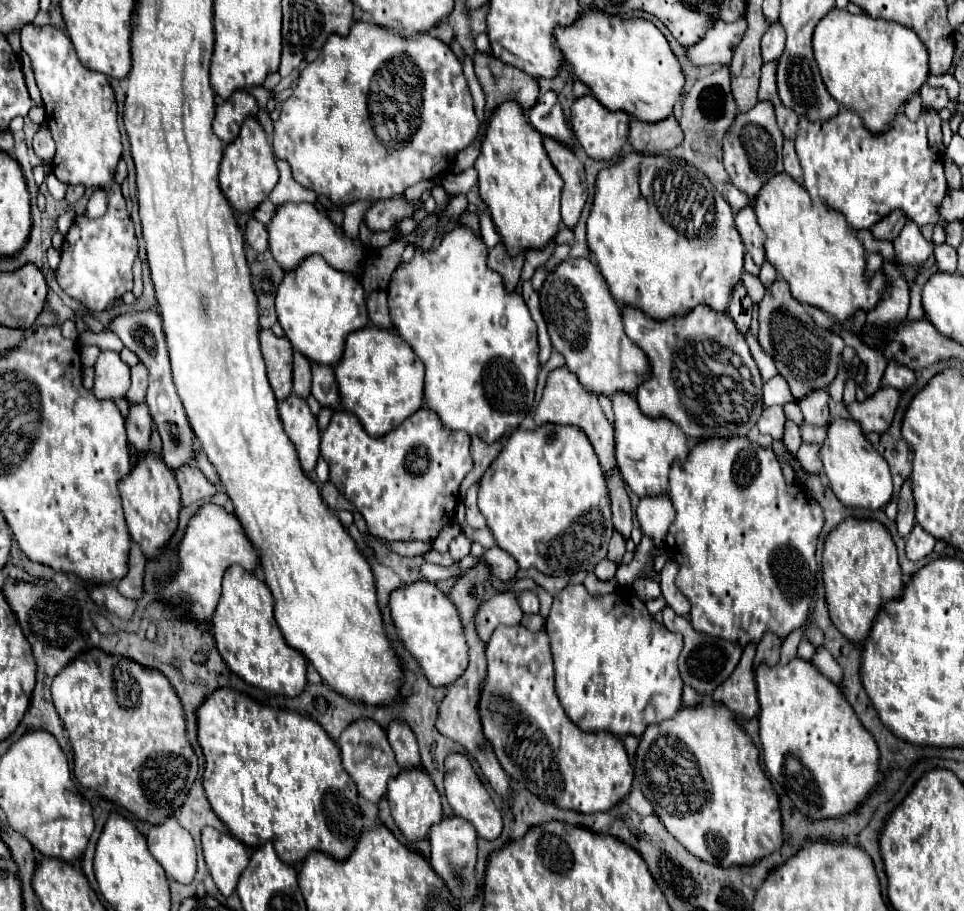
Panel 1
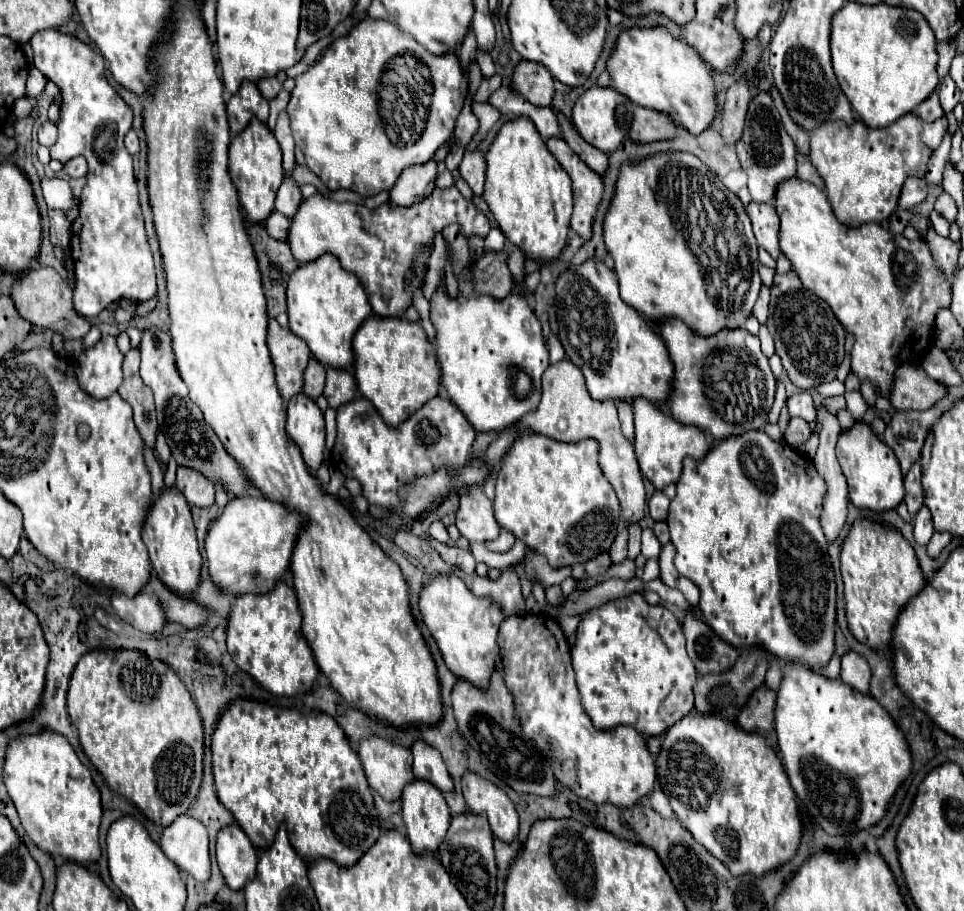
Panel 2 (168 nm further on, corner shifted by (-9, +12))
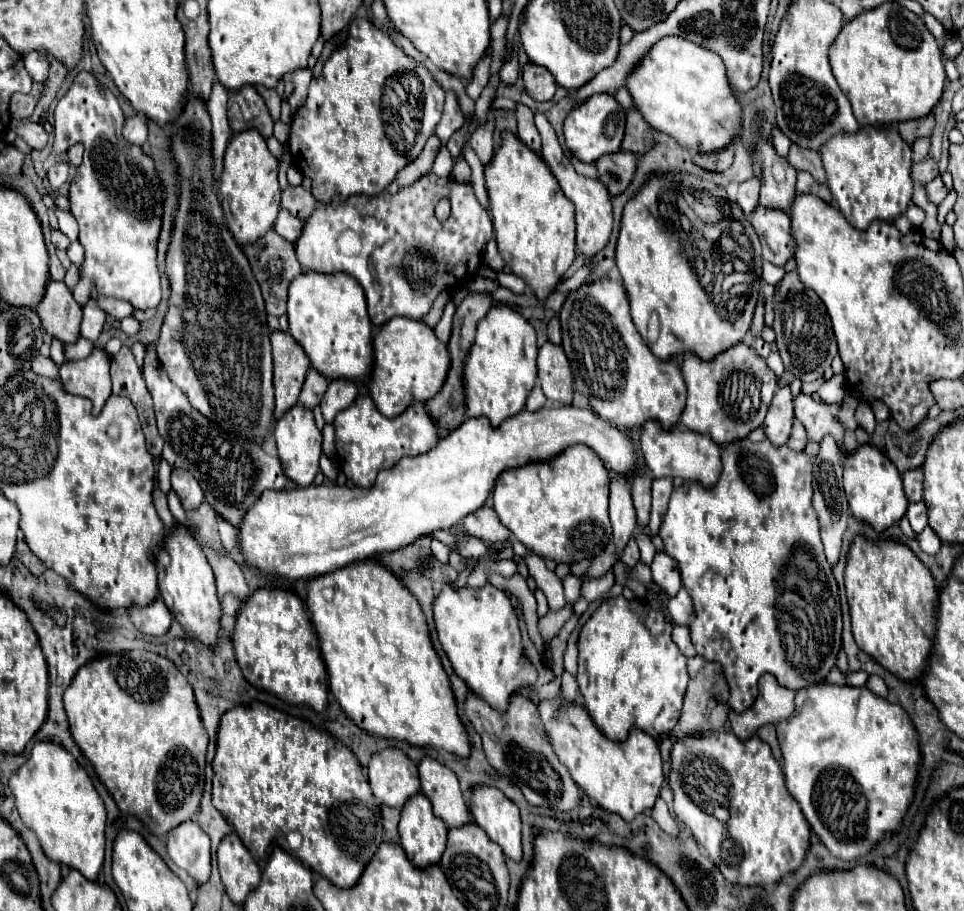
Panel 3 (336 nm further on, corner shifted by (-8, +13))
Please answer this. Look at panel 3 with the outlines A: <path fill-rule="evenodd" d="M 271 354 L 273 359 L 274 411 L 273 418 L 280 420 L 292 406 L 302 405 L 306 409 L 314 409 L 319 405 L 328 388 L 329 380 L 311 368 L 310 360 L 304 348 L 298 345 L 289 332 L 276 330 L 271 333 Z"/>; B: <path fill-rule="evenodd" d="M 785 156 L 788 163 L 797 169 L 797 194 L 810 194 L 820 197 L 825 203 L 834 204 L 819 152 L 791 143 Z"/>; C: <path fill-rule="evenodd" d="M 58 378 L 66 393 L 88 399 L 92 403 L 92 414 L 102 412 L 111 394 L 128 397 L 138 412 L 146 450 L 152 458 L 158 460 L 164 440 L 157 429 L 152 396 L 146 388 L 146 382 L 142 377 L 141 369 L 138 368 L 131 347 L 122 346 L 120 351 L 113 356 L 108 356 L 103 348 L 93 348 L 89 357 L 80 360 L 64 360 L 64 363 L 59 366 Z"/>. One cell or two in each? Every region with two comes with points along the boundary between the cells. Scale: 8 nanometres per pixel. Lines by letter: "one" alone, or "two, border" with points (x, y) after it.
A: two, border (310, 367), (304, 374), (304, 380), (297, 398), (298, 403)
B: two, border (797, 171), (807, 171), (817, 181), (826, 184)
C: two, border (111, 356), (109, 359), (111, 393)

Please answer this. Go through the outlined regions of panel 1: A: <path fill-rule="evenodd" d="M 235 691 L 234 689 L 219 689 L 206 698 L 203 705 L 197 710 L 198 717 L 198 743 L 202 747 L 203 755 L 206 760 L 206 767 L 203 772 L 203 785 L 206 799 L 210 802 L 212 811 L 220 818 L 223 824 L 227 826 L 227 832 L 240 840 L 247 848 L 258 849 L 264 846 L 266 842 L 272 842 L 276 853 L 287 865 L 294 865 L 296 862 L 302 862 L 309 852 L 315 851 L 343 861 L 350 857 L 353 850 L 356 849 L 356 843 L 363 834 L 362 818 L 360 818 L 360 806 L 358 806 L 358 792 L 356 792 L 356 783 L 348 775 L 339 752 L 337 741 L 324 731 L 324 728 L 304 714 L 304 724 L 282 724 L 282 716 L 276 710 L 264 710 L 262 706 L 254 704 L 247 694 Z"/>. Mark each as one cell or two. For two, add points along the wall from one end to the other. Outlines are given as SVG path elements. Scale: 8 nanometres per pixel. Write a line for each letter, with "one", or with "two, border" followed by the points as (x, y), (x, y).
A: one

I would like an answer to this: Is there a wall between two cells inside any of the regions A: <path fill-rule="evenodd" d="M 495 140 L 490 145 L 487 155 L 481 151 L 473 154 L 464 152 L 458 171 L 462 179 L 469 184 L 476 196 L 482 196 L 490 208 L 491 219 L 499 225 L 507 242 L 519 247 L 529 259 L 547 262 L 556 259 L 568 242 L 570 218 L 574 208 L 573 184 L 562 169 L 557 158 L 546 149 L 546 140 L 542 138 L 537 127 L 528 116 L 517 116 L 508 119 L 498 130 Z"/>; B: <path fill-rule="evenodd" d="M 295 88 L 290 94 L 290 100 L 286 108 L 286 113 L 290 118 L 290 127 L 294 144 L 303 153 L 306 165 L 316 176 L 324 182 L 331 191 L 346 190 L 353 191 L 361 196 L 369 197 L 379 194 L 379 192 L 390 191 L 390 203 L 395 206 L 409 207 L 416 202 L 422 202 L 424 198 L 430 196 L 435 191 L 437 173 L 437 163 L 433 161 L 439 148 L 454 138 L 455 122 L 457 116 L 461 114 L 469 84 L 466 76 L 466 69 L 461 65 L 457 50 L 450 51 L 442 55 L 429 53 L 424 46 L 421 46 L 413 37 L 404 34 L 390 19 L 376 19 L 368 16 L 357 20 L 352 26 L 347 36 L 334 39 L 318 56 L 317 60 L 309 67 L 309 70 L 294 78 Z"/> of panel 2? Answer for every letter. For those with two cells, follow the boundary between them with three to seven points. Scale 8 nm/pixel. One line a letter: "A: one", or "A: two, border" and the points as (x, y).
A: two, border (485, 156), (484, 191), (482, 195)
B: two, border (432, 159), (407, 167), (398, 176), (390, 190)

